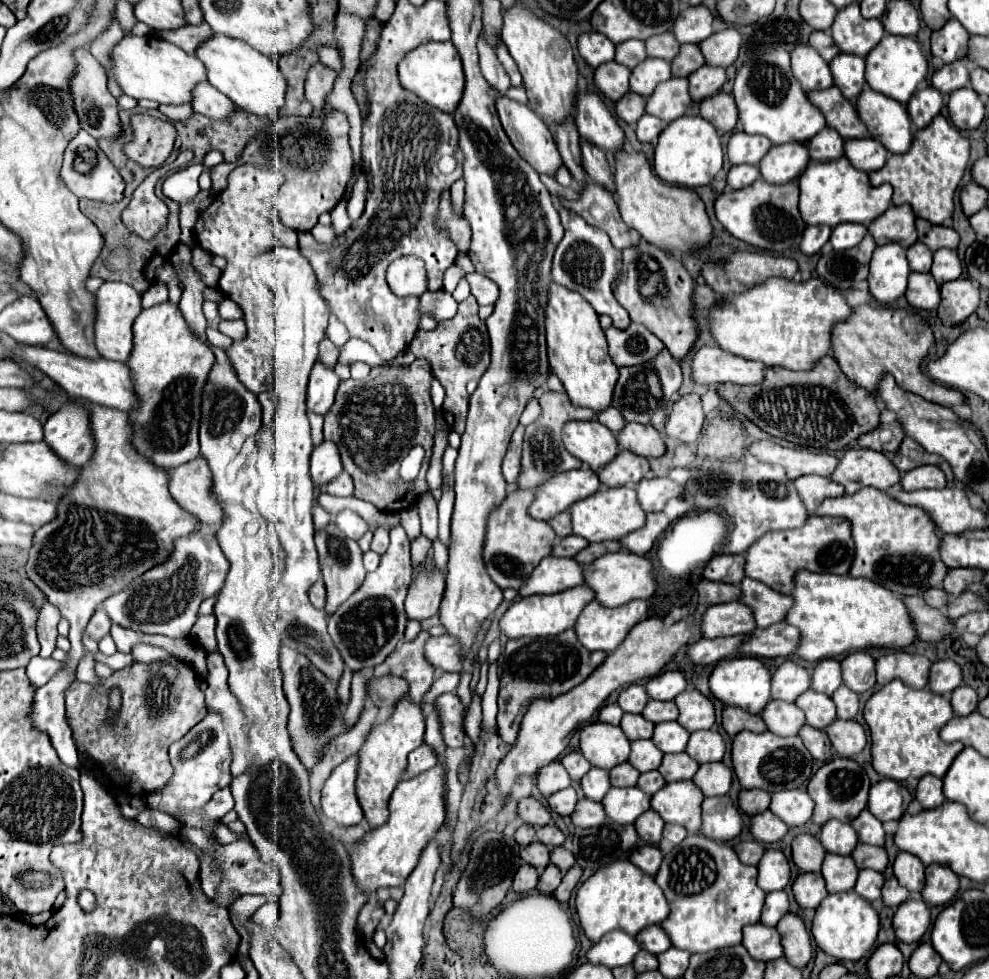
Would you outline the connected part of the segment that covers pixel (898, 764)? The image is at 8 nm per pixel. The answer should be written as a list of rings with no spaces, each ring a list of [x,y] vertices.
[[[893,680],[867,700],[863,716],[871,730],[873,768],[885,778],[897,782],[911,776],[921,778],[925,774],[943,778],[955,756],[963,750],[963,744],[959,742],[949,744],[941,740],[939,732],[953,718],[953,708],[949,698],[935,694],[929,688],[913,690],[901,680]]]

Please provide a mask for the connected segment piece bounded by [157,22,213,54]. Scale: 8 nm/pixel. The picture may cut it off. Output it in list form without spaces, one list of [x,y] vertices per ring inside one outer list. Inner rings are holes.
[[[205,22],[199,24],[199,26],[183,26],[183,28],[179,28],[179,30],[157,32],[157,36],[159,36],[161,40],[167,40],[167,42],[179,46],[179,48],[185,50],[187,54],[193,54],[195,48],[197,48],[203,40],[207,40],[211,34],[213,34],[213,32],[211,32],[211,28],[209,28]]]

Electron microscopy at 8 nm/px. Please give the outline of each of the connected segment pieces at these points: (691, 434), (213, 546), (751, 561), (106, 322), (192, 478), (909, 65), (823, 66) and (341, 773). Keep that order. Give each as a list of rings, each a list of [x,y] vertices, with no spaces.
[[[687,394],[673,404],[669,420],[665,424],[665,434],[679,442],[695,444],[701,436],[703,422],[705,422],[705,414],[699,396]]]
[[[195,530],[191,536],[175,540],[175,548],[163,564],[147,570],[143,576],[137,576],[127,588],[123,588],[123,592],[109,596],[103,602],[103,608],[115,624],[135,632],[163,634],[169,638],[189,636],[197,622],[201,602],[219,594],[227,572],[229,560],[219,548],[217,538],[213,534],[203,534],[203,530]]]
[[[809,516],[797,530],[767,532],[759,542],[751,544],[745,552],[745,576],[763,582],[765,586],[789,594],[793,588],[793,576],[799,568],[823,574],[847,574],[853,560],[851,524],[845,518]]]
[[[103,282],[95,292],[95,348],[103,358],[125,362],[133,348],[133,320],[141,312],[141,294],[123,282]]]
[[[203,458],[189,460],[187,464],[181,464],[177,468],[165,468],[165,472],[169,476],[169,492],[181,508],[185,508],[187,512],[193,512],[193,516],[201,524],[219,524],[223,520],[223,512],[215,502],[215,498],[211,496],[211,472]]]
[[[893,34],[883,36],[883,40],[869,52],[865,62],[867,62],[867,70],[865,70],[867,84],[875,92],[893,96],[893,100],[899,100],[901,104],[905,104],[913,96],[919,82],[925,80],[925,76],[927,76],[927,60],[923,56],[917,40],[909,38],[909,36],[893,36]]]
[[[809,44],[799,46],[791,52],[791,66],[795,66],[795,78],[801,82],[803,92],[833,86],[829,64]]]
[[[357,756],[347,758],[327,778],[321,792],[323,814],[339,826],[355,826],[363,822],[363,810],[355,796]]]

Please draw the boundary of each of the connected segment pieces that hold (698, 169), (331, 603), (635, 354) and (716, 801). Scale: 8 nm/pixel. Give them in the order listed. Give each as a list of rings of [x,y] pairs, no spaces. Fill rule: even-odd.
[[[681,116],[673,120],[659,136],[655,146],[653,168],[663,182],[671,182],[685,188],[697,188],[709,184],[723,166],[723,148],[717,130],[701,116]]]
[[[329,524],[325,532],[315,534],[315,544],[317,544],[317,552],[319,552],[319,566],[321,566],[325,588],[327,588],[325,614],[331,616],[363,584],[363,580],[365,580],[365,568],[361,562],[363,552],[355,540],[347,540],[343,536],[343,532],[339,532],[333,524]]]
[[[631,322],[625,330],[611,326],[605,330],[605,338],[609,342],[609,356],[615,366],[643,364],[653,360],[665,348],[665,344],[639,322]]]
[[[729,796],[703,800],[703,836],[717,842],[729,842],[741,834],[741,828],[741,814]]]

